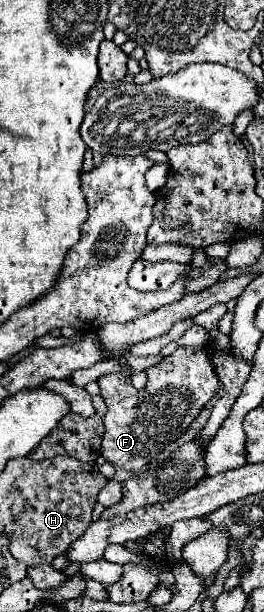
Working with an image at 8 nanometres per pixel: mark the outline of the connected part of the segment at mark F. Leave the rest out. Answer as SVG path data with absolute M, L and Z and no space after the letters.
M211 344L179 346L171 356L163 358L157 366L151 366L145 370L147 386L143 390L135 390L129 374L111 372L111 374L101 376L97 382L101 388L101 396L105 398L105 404L107 404L107 414L103 418L103 422L105 422L103 448L101 448L103 458L109 464L113 464L115 468L123 468L123 470L129 470L135 474L143 466L147 466L159 452L163 452L171 442L175 442L189 428L189 424L201 414L205 404L217 394L217 390L221 386L211 356L213 356Z

